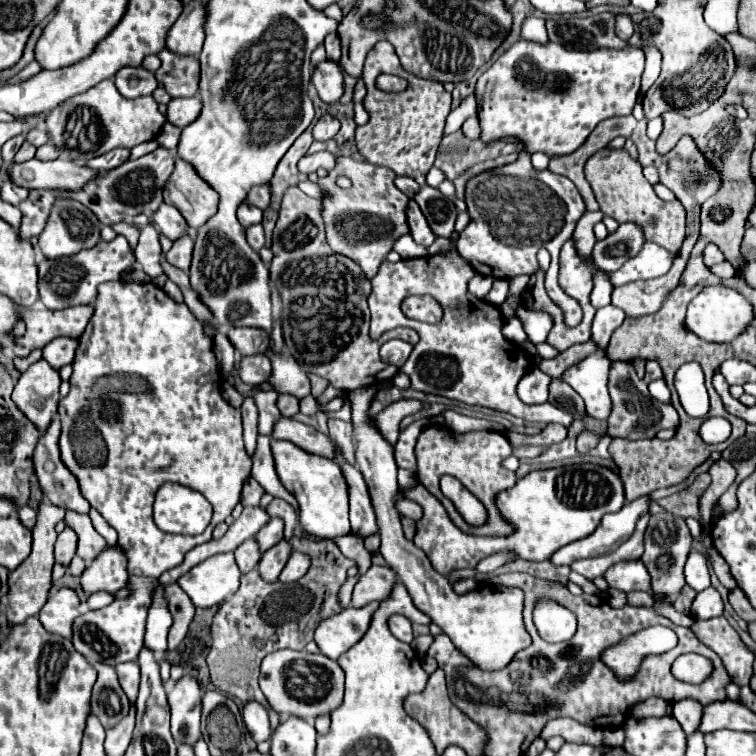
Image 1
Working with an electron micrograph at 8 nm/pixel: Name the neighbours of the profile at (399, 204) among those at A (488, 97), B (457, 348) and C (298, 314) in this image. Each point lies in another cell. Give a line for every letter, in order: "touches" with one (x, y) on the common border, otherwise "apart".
A: apart
B: touches (377, 268)
C: touches (337, 252)

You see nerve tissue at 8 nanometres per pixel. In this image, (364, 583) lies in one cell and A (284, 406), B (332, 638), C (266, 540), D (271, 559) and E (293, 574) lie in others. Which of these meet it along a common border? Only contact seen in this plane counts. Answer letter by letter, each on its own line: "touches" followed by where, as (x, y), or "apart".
A: apart
B: touches (365, 604)
C: apart
D: apart
E: apart

